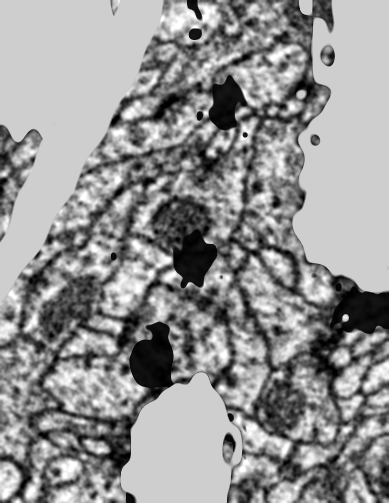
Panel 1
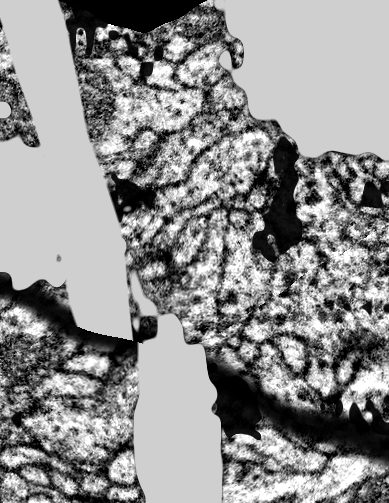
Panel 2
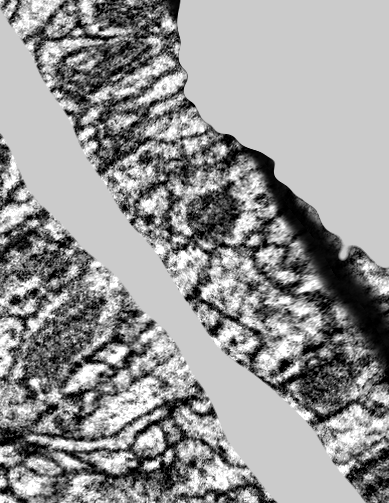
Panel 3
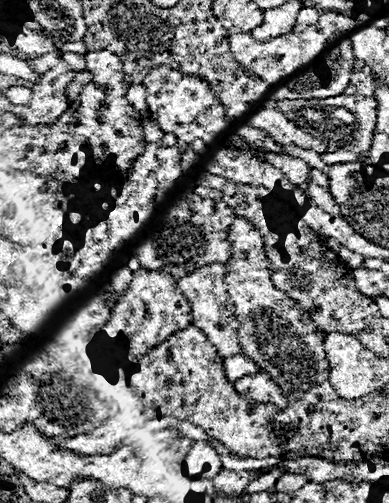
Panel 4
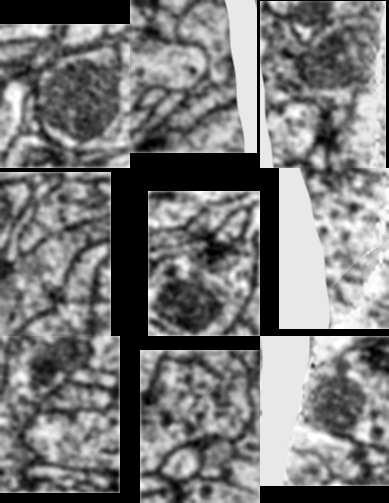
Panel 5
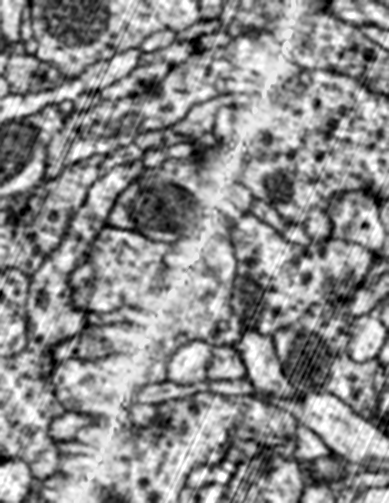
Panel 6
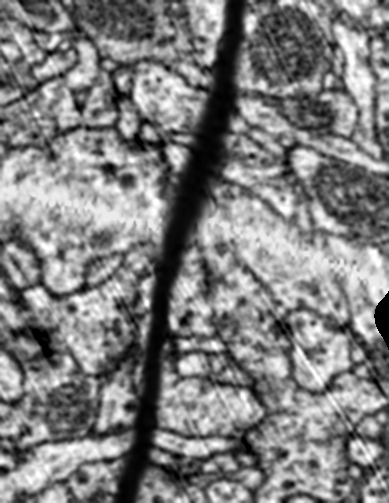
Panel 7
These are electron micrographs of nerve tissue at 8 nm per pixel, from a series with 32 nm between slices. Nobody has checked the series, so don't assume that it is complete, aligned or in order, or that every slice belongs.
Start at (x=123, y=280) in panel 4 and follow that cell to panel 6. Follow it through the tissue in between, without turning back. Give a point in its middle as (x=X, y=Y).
(x=239, y=194)

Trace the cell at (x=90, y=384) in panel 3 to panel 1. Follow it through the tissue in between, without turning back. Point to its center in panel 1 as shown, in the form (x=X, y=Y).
(x=84, y=343)

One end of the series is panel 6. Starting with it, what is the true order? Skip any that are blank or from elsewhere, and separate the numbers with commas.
6, 7, 5, 1, 2, 4, 3

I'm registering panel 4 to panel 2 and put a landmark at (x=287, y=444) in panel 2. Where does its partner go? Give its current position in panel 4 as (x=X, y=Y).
(x=95, y=431)

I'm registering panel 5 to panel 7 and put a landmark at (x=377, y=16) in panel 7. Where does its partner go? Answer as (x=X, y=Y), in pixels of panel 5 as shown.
(x=0, y=56)

